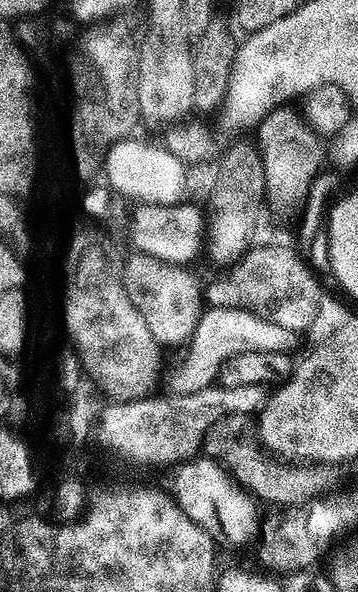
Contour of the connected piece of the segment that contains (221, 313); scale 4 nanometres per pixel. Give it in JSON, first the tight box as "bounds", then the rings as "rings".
{"bounds":[184,307,298,392],"rings":[[[209,307],[200,317],[196,332],[192,335],[188,357],[184,360],[184,372],[188,375],[187,387],[193,392],[211,388],[217,383],[220,367],[230,358],[247,352],[291,353],[298,340],[297,333],[286,330],[261,316],[255,316],[247,308]]]}

